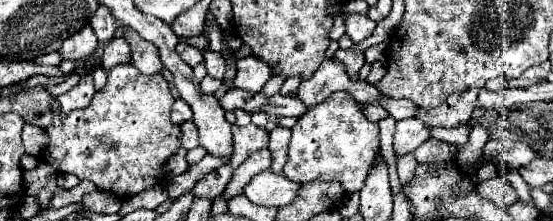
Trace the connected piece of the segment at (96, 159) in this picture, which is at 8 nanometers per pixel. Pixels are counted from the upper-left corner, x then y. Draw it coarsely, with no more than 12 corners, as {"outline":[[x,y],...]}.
{"outline":[[108,71],[42,157],[128,199],[180,147],[162,75]]}

